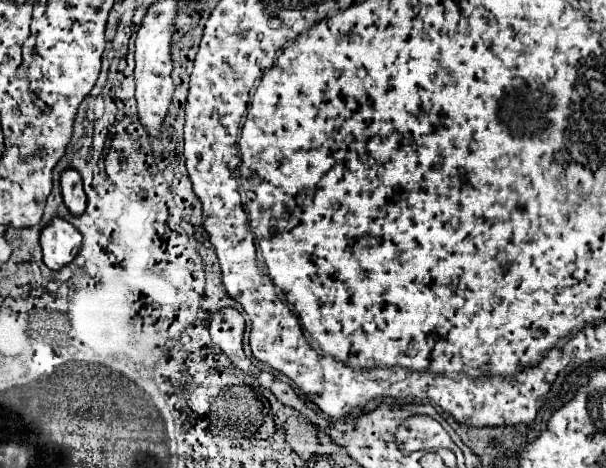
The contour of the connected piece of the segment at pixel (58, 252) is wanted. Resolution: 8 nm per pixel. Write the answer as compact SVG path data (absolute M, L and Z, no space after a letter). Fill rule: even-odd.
M54 217L52 223L40 231L40 245L46 267L58 271L78 255L82 247L82 235L66 219Z

